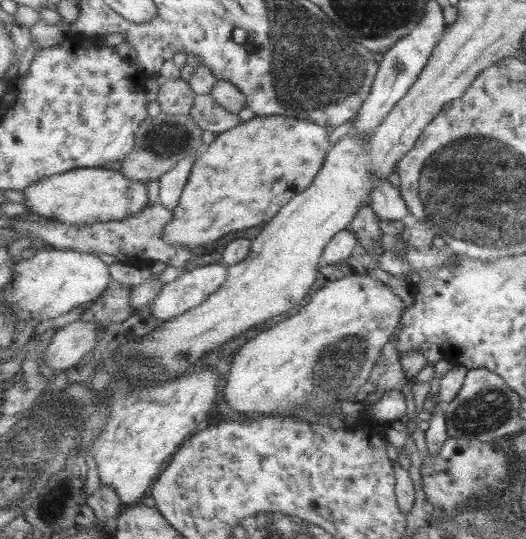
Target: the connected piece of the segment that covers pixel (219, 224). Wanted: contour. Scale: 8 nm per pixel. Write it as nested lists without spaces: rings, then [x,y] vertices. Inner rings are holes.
[[[257,116],[221,133],[192,170],[165,238],[176,245],[204,246],[228,233],[270,223],[280,209],[314,183],[330,149],[331,127],[292,116]]]

